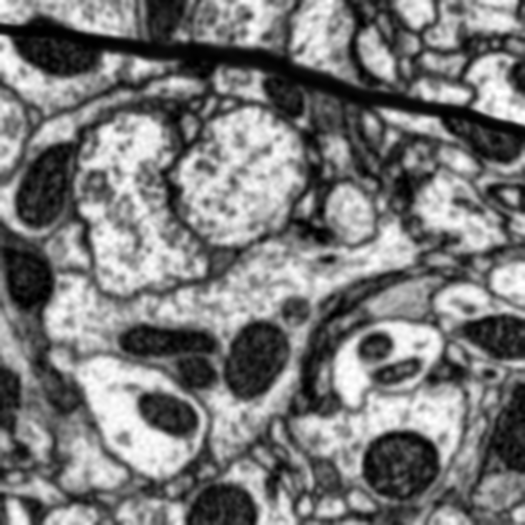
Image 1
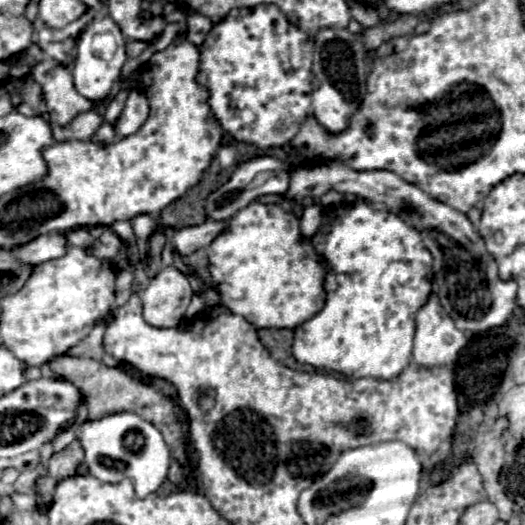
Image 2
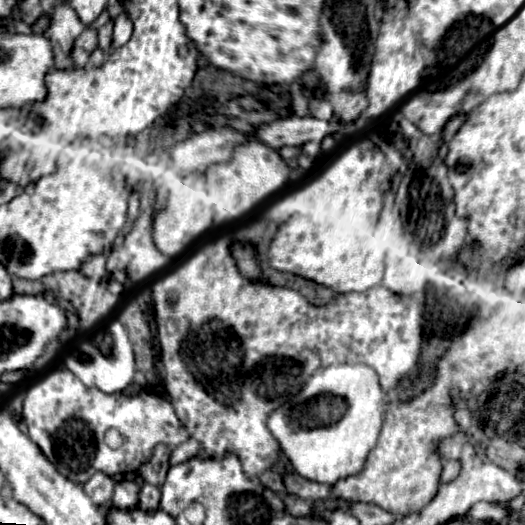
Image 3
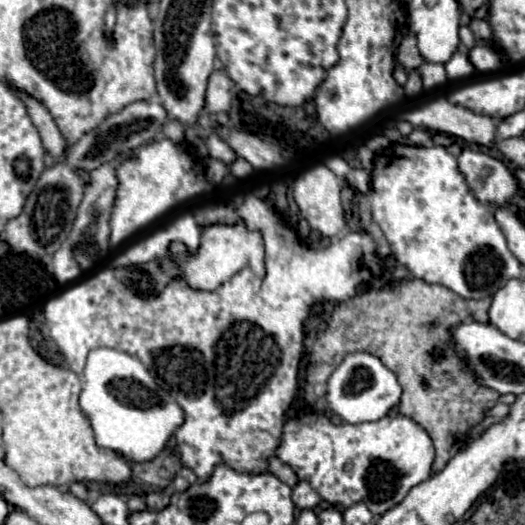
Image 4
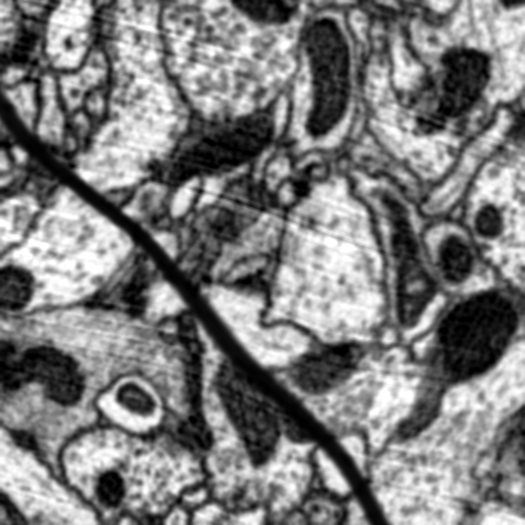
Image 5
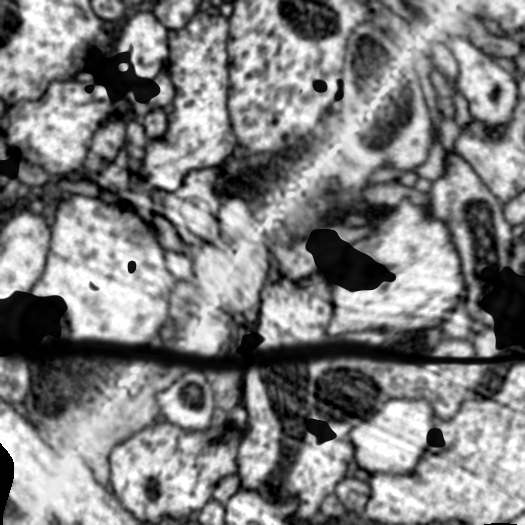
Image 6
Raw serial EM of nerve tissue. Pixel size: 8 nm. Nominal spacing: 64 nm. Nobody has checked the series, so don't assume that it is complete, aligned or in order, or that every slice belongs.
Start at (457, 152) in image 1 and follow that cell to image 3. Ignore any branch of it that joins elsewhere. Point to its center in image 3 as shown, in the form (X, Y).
(22, 167)

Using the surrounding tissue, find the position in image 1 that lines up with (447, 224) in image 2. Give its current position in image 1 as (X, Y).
(63, 129)

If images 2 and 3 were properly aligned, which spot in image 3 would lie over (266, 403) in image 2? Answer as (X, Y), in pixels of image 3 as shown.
(234, 317)

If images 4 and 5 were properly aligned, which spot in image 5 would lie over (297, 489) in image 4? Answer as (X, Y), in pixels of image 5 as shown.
(188, 509)

